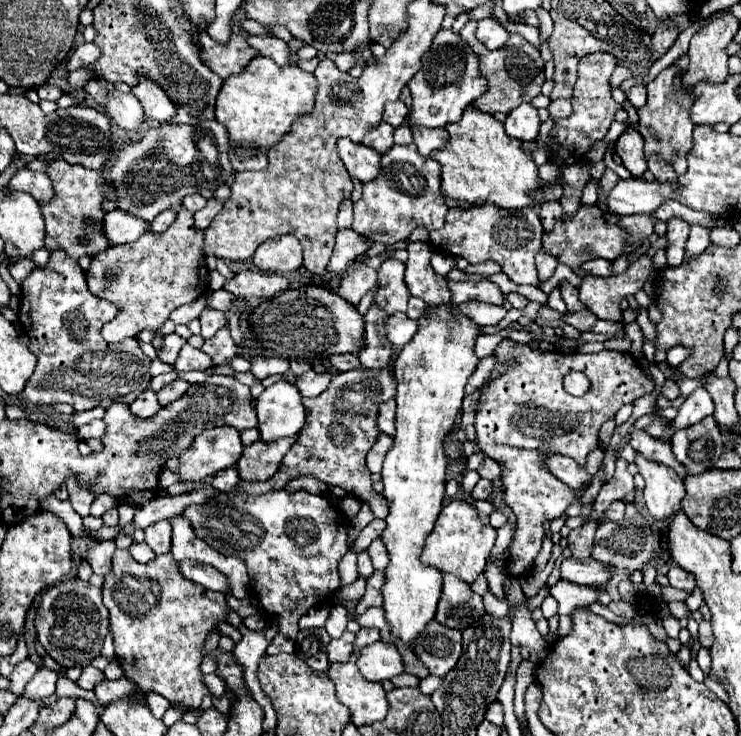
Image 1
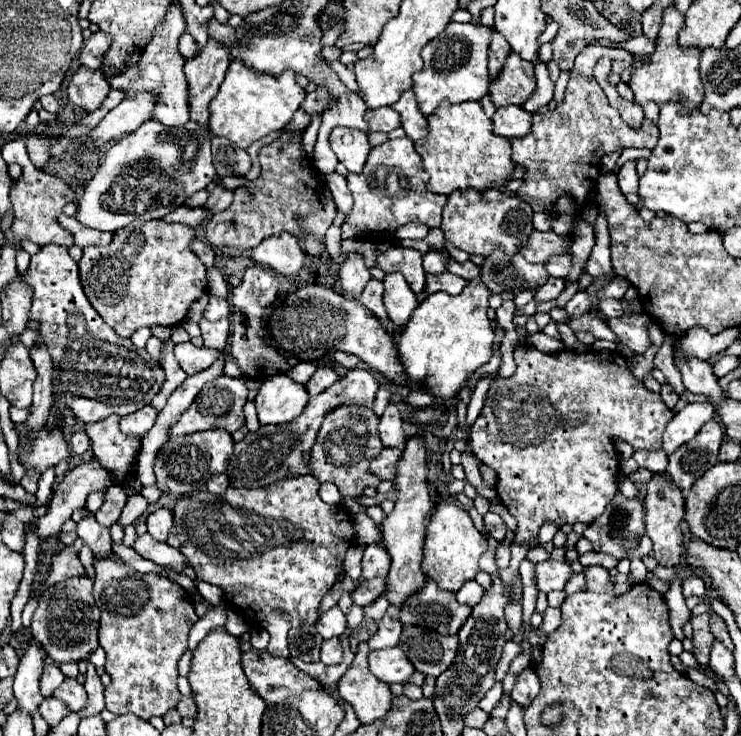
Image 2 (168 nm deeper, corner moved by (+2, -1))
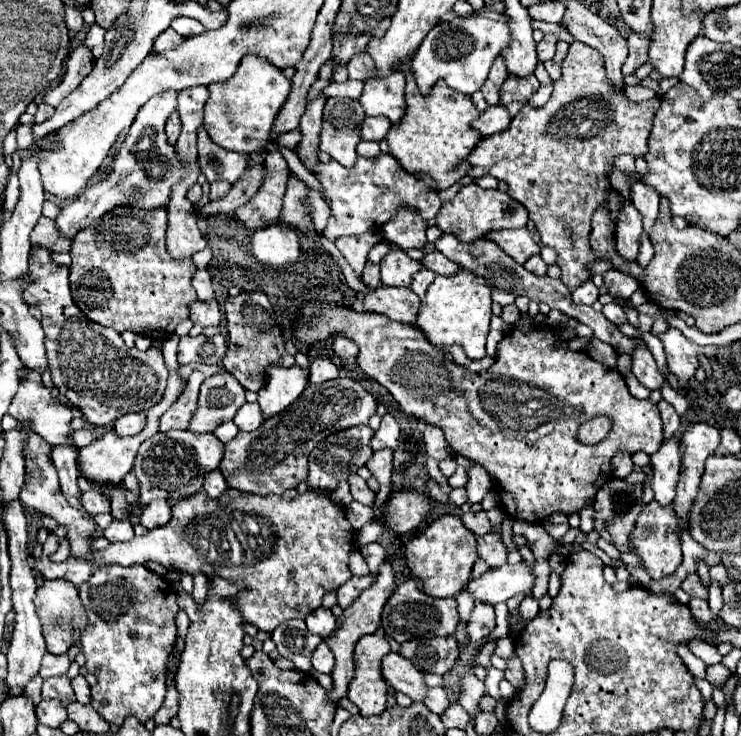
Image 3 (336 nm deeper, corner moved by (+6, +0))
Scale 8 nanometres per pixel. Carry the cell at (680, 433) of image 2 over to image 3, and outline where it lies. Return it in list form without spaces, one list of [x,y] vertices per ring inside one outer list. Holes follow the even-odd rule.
[[[680,434],[664,440],[660,450],[650,456],[652,460],[652,490],[660,506],[666,506],[676,496],[676,482],[680,474]]]

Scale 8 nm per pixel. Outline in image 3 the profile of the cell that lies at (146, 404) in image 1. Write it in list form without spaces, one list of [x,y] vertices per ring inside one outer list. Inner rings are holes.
[[[136,412],[136,414],[124,414],[124,418],[118,418],[114,422],[114,430],[118,436],[136,436],[144,430],[146,426],[146,414]]]

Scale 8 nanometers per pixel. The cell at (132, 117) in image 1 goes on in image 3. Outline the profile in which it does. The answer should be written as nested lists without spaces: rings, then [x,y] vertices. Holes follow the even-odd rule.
[[[80,44],[76,50],[72,50],[72,54],[68,56],[68,62],[66,62],[66,74],[62,78],[62,82],[44,92],[44,102],[46,104],[52,104],[52,106],[58,106],[72,90],[76,90],[82,82],[82,78],[86,78],[90,72],[92,72],[92,66],[94,66],[94,58],[90,54],[90,50]]]

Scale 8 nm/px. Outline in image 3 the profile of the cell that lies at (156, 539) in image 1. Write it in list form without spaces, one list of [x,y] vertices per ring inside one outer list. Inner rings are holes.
[[[152,502],[142,510],[140,524],[146,530],[154,530],[154,528],[168,524],[168,520],[170,520],[170,504],[168,502]]]

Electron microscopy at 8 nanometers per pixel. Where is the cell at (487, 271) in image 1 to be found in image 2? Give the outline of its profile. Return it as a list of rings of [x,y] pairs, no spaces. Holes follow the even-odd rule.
[[[452,257],[448,259],[446,271],[454,273],[454,275],[460,275],[460,277],[462,277],[462,279],[466,279],[466,281],[470,281],[470,279],[474,279],[474,277],[478,277],[478,275],[480,275],[480,267],[478,267],[478,265],[474,265],[472,261],[458,263],[458,261],[454,261]]]

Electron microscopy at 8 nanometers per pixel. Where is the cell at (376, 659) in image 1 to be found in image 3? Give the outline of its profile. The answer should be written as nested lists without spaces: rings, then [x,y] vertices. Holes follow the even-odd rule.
[[[398,652],[386,654],[382,660],[382,674],[394,690],[404,692],[414,702],[424,700],[424,694],[426,694],[424,674],[418,668],[414,668],[412,662],[408,662],[402,654]]]

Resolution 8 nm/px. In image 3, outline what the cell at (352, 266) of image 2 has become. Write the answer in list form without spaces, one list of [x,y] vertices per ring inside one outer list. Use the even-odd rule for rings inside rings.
[[[362,234],[362,236],[344,236],[336,240],[338,250],[346,258],[346,262],[354,268],[354,272],[360,276],[366,266],[366,256],[372,250],[374,244],[378,244],[382,238],[378,234]]]

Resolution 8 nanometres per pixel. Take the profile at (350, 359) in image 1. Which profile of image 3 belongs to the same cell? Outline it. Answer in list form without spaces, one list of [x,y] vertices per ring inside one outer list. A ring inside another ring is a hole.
[[[334,338],[334,354],[344,362],[344,364],[354,364],[358,358],[358,346],[352,340],[346,338]]]

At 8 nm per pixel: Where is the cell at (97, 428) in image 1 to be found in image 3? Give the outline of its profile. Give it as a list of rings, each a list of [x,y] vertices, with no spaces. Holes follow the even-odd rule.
[[[56,446],[52,450],[52,462],[58,470],[58,476],[60,476],[60,488],[62,488],[62,494],[66,496],[66,500],[70,502],[70,506],[74,506],[76,510],[80,510],[86,518],[94,518],[92,514],[88,514],[84,510],[84,506],[80,504],[80,488],[78,488],[78,468],[76,468],[76,446]]]

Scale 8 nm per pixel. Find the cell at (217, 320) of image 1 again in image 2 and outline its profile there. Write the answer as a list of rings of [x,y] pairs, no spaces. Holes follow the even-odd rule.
[[[208,295],[208,305],[204,309],[204,317],[210,321],[228,317],[228,301],[222,297],[216,297],[216,295]]]

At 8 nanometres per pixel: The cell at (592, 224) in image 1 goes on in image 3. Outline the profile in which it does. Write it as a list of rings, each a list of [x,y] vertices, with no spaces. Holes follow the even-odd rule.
[[[526,226],[518,230],[496,230],[496,234],[488,234],[488,240],[494,240],[518,264],[524,264],[530,256],[540,254],[540,246],[532,240]]]

